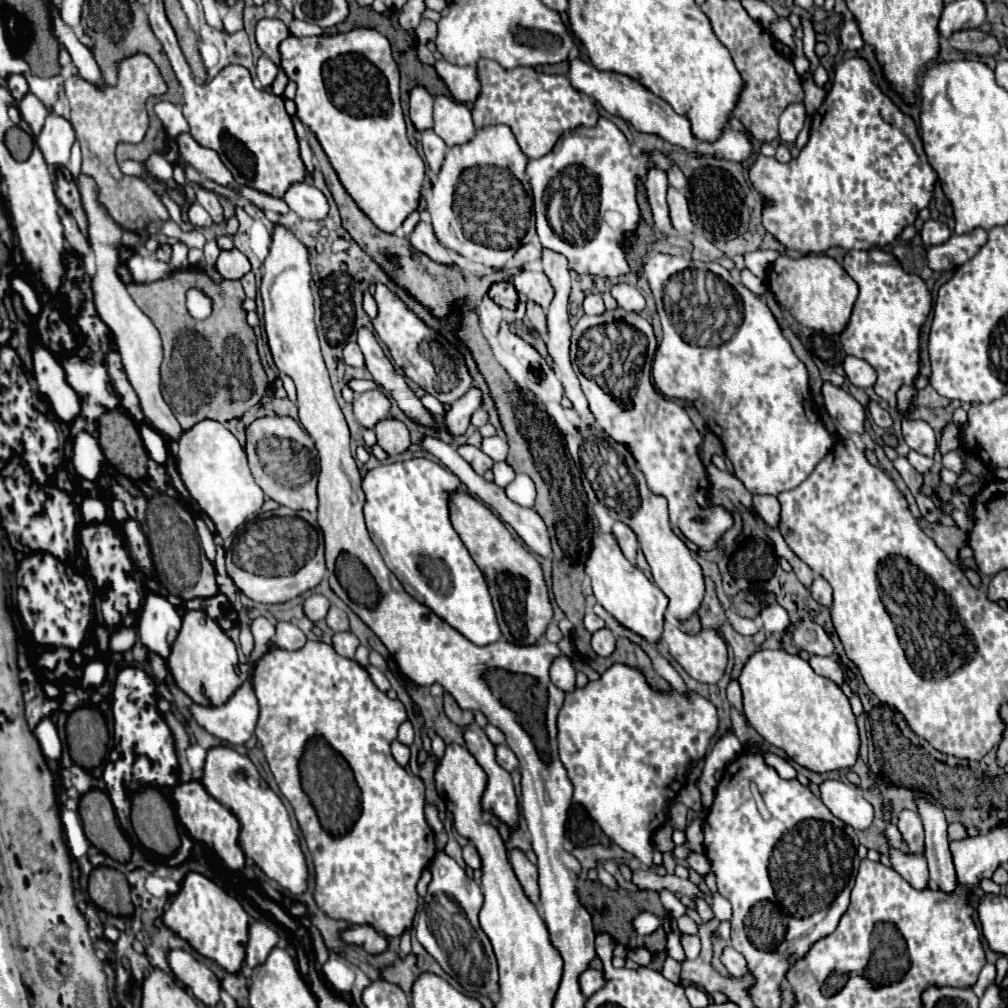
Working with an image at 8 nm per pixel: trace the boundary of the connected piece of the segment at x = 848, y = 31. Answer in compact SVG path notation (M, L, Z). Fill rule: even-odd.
M846 21L842 25L842 31L840 31L840 41L844 47L852 49L852 51L858 51L864 47L864 39L862 39L862 33L856 25L856 21Z

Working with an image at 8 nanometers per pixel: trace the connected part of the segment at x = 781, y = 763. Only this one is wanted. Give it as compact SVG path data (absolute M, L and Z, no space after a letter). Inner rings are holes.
M766 751L766 753L762 753L762 755L764 755L764 761L766 761L770 767L774 767L782 779L794 779L794 777L796 777L794 767L792 767L786 759L782 759L782 757L778 757L778 755L772 755L770 751Z

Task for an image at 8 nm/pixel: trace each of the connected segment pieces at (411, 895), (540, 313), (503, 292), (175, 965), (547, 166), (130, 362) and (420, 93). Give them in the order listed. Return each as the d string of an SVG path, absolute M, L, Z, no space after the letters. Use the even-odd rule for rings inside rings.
M306 641L306 645L298 651L270 649L254 665L252 687L260 703L260 719L256 723L254 733L262 743L262 751L266 755L270 771L282 795L290 801L304 839L308 843L308 849L314 855L314 899L318 907L334 919L358 925L368 923L386 937L400 937L402 931L412 925L416 913L416 883L436 854L435 833L424 819L424 783L418 777L410 775L404 767L400 767L390 753L390 743L396 739L400 723L408 717L406 707L402 705L402 701L392 701L386 697L386 693L378 691L364 667L360 667L352 659L336 655L336 651L322 641ZM314 735L322 735L348 761L360 787L360 823L356 823L348 839L328 839L328 835L320 831L320 823L316 823L316 813L300 787L300 745Z
M528 301L528 303L526 303L526 317L528 317L530 325L532 325L540 335L546 333L546 311L544 311L540 305L536 305L534 301Z
M504 281L494 283L494 285L490 287L490 291L488 291L488 297L490 297L496 305L500 305L500 307L506 307L506 309L510 309L510 311L516 309L518 295L516 295L516 289L514 289L512 283L504 283Z
M180 949L170 951L168 963L176 979L180 979L206 1007L216 1007L220 1003L220 981L204 963Z
M600 117L596 127L565 132L548 155L532 159L526 167L542 247L562 253L568 259L570 269L576 273L600 277L618 277L628 273L622 243L624 233L636 231L640 219L636 203L636 179L646 175L646 165L650 159L664 171L670 167L670 159L662 153L648 151L632 157L630 145L622 131L604 117ZM560 199L570 201L570 211L566 211L570 227L550 227L548 223L548 207L552 201ZM626 209L630 209L630 213Z
M80 173L76 179L76 185L78 185L78 193L80 193L80 203L82 203L82 209L86 213L86 221L88 221L88 241L90 241L90 247L96 255L96 275L92 277L96 311L114 335L114 343L122 355L122 363L124 363L128 381L134 387L138 399L142 399L140 407L142 407L146 419L160 433L178 441L182 429L180 429L174 413L170 411L170 407L166 405L166 401L162 399L162 393L160 393L160 363L162 363L160 335L158 335L154 323L132 301L132 297L126 291L126 285L122 283L122 279L118 275L122 229L118 223L114 223L114 219L108 215L108 211L100 205L98 187L96 187L92 177L88 177L86 173Z
M422 85L410 91L410 119L418 131L432 127L432 101L434 97Z

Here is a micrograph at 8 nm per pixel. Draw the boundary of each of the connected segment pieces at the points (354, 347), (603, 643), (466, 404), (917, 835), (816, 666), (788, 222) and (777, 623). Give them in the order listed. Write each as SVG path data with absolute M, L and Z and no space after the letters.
M346 343L344 347L344 361L352 367L364 367L364 355L360 355L358 343Z
M600 629L592 635L592 649L600 657L610 657L614 651L614 635L610 629Z
M470 389L466 395L462 395L446 413L442 419L442 427L446 429L448 435L458 437L464 435L466 427L470 425L470 415L480 407L480 391L478 389Z
M902 811L900 821L898 821L898 829L906 841L908 853L922 855L924 853L924 829L922 829L920 817L912 811Z
M812 657L812 659L810 659L810 667L812 667L818 675L822 675L822 677L826 677L826 679L832 679L838 687L842 687L844 681L846 681L840 665L838 665L832 657Z
M854 57L854 59L848 59L848 61L842 61L838 67L836 67L836 75L834 75L834 81L832 81L832 89L830 93L826 95L824 103L820 105L820 109L814 113L812 117L812 131L810 131L810 141L806 143L806 147L800 151L800 155L796 159L792 159L790 163L778 163L774 157L764 157L764 155L758 155L756 163L750 167L750 181L752 185L760 191L764 203L766 201L772 201L774 205L762 209L762 225L768 233L772 233L778 241L782 241L788 249L794 249L798 253L822 253L826 251L828 247L844 247L844 249L876 249L876 247L886 247L890 245L906 225L912 225L918 217L918 211L928 207L930 199L932 199L932 193L926 189L924 185L924 177L922 177L922 169L920 169L920 159L914 151L914 145L912 141L906 137L906 133L902 129L898 129L896 125L888 123L884 117L882 117L882 111L880 107L876 105L876 99L874 99L874 89L876 89L876 81L874 81L874 71L870 69L868 61L862 59L862 57Z
M770 605L770 607L762 609L760 617L762 617L762 623L764 623L764 631L766 633L780 633L790 623L786 609L780 607L780 605Z

